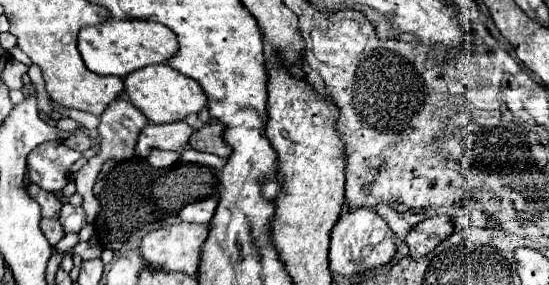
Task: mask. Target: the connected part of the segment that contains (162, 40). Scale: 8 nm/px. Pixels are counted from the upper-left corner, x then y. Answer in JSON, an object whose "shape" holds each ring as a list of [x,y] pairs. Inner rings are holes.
{"shape":[[[110,19],[96,27],[84,27],[78,35],[78,51],[90,71],[98,75],[126,77],[128,73],[140,67],[166,63],[178,51],[178,39],[162,23],[138,21],[138,19],[132,19],[132,21]]]}

